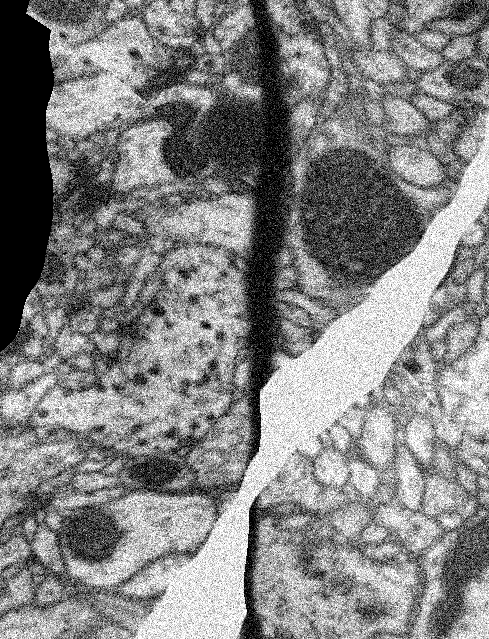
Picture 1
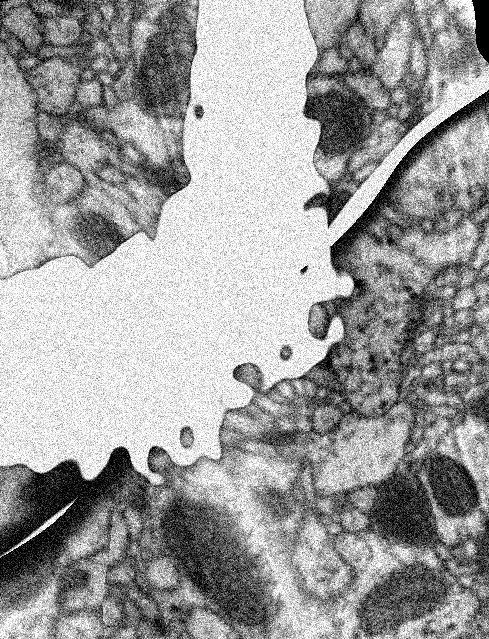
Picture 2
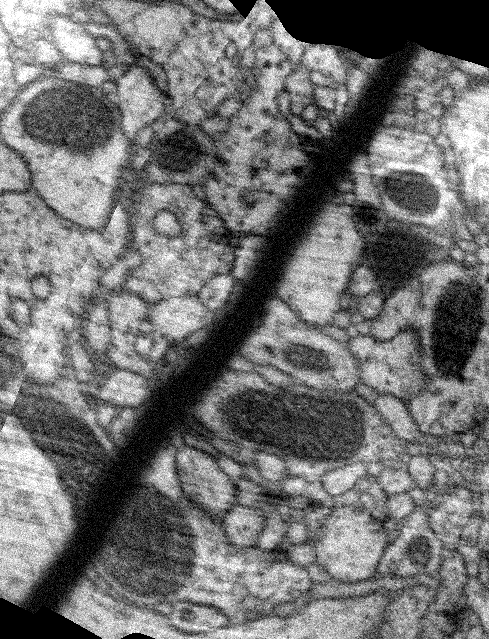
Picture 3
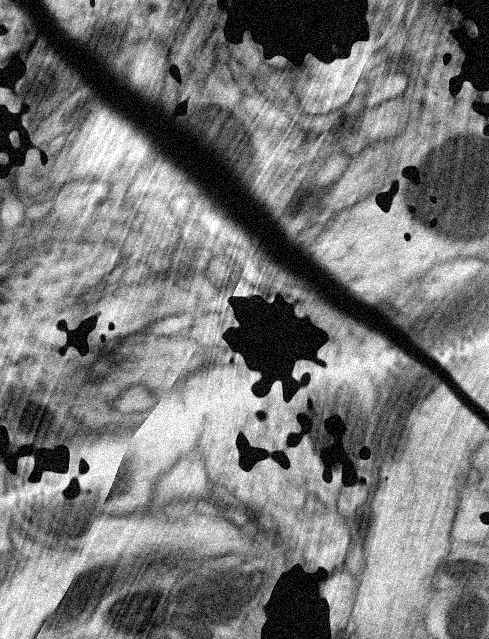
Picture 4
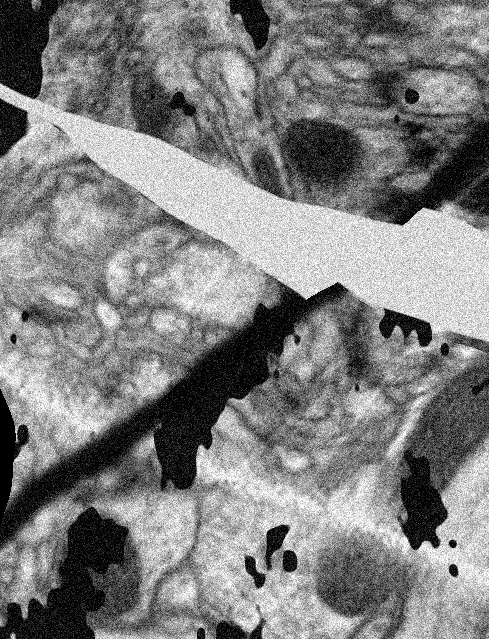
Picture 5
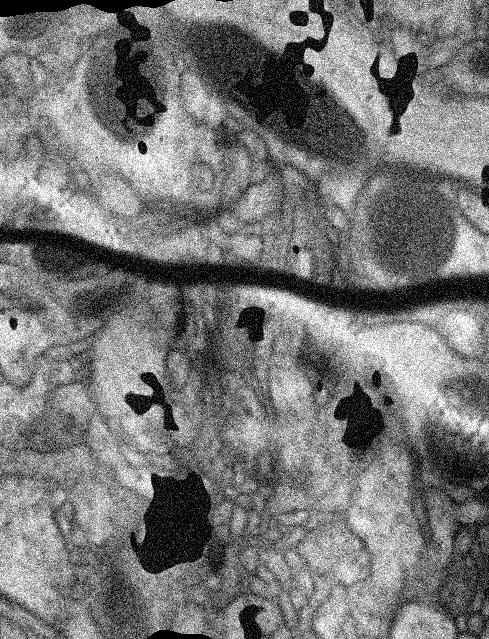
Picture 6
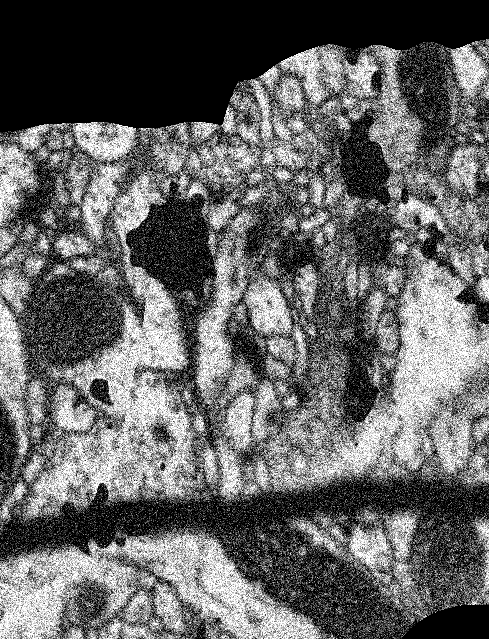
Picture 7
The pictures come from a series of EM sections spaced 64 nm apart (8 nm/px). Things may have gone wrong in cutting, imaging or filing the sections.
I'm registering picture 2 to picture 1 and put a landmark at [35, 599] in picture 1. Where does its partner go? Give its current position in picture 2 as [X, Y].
[337, 40]

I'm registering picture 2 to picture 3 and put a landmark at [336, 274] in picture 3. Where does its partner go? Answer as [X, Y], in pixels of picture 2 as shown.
[357, 482]

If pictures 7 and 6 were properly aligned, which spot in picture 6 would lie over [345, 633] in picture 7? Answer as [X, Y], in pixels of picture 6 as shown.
[230, 31]

